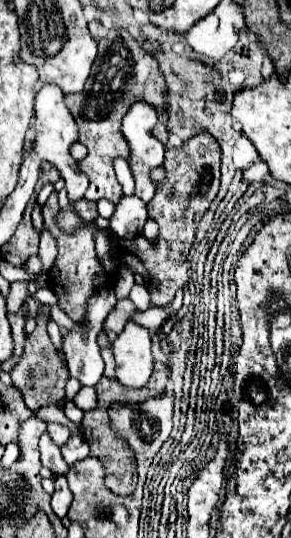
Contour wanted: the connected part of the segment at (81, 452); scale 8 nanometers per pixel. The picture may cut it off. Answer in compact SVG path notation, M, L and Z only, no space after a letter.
M82 438L81 441L66 441L60 449L62 449L64 461L68 465L76 463L78 459L86 459L88 457L88 445L86 445L86 440Z

